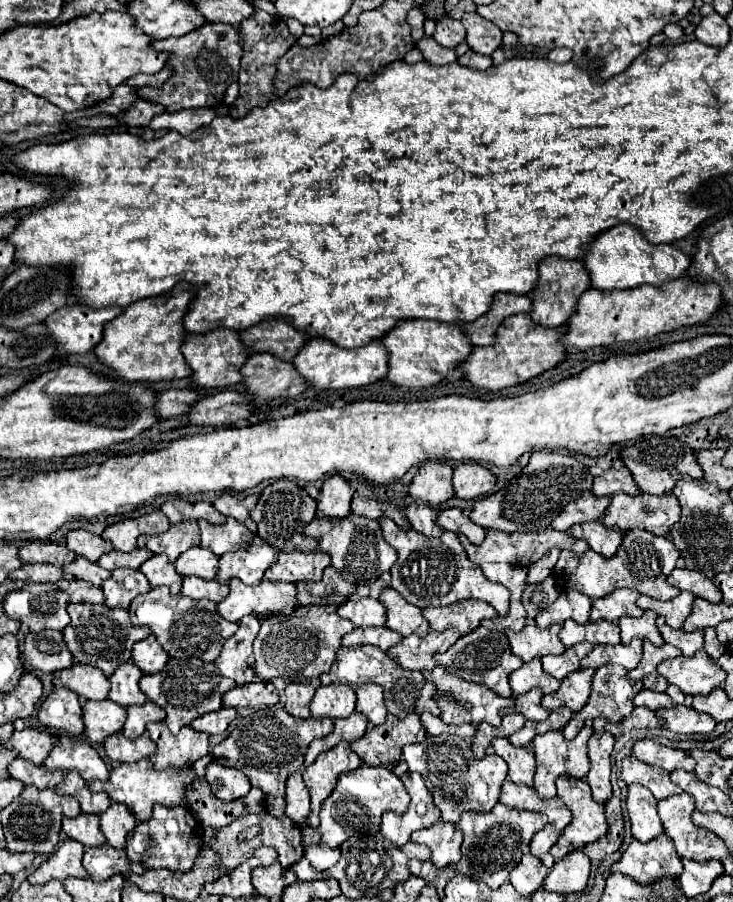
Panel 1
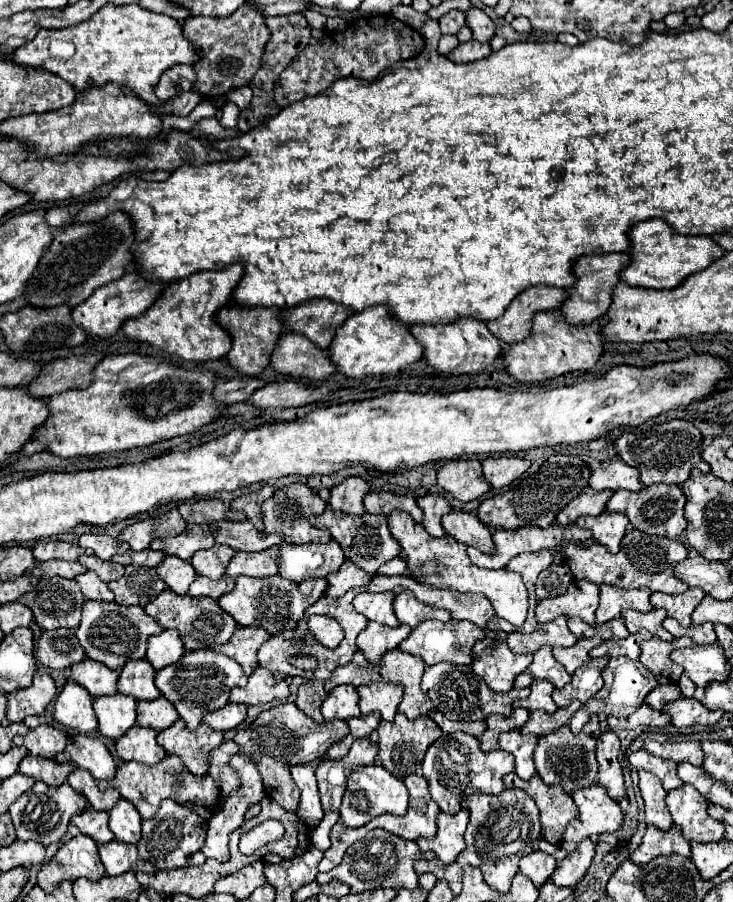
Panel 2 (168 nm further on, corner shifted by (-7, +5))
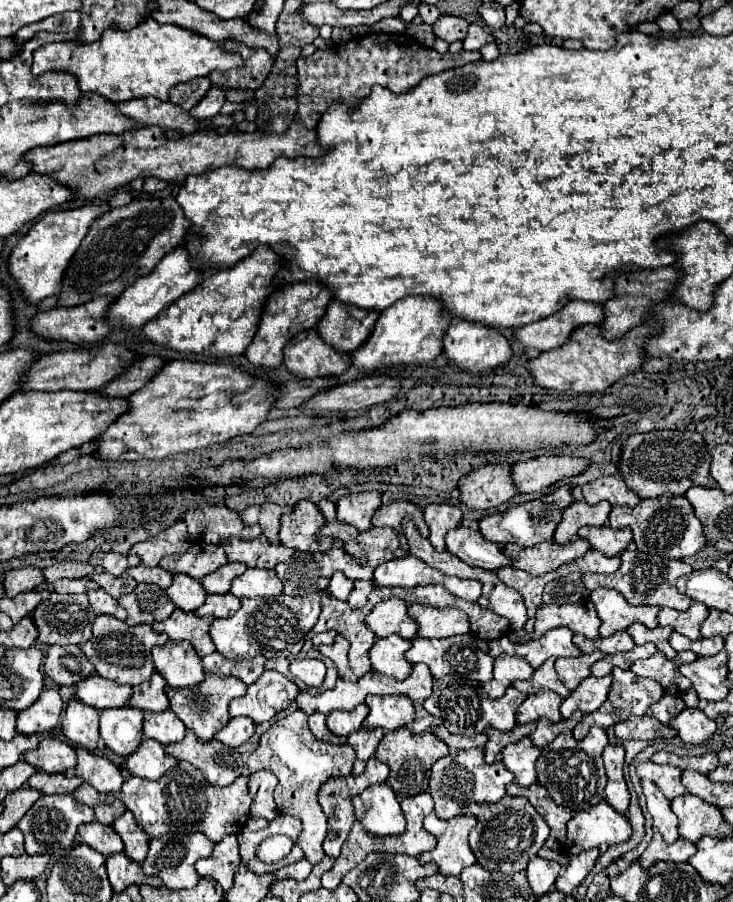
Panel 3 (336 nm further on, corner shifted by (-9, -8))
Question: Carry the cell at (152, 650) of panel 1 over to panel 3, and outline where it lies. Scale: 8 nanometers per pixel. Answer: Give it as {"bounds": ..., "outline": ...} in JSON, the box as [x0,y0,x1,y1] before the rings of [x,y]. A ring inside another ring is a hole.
{"bounds":[152,641,204,687],"outline":[[[168,641],[152,649],[156,671],[166,679],[170,687],[190,687],[204,679],[202,659],[194,653],[188,641]]]}

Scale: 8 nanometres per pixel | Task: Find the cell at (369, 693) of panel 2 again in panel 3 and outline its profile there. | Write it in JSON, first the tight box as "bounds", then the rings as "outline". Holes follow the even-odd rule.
{"bounds":[364,695,414,731],"outline":[[[368,695],[364,703],[370,709],[364,719],[366,729],[382,727],[386,731],[396,731],[410,725],[414,719],[414,705],[406,695]]]}

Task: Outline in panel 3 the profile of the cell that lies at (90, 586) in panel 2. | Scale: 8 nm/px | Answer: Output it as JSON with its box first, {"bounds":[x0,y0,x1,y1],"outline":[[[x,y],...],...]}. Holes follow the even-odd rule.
{"bounds":[86,589,126,619],"outline":[[[94,589],[90,593],[86,593],[90,599],[90,605],[96,613],[104,613],[104,615],[114,615],[118,619],[126,619],[126,611],[120,607],[120,603],[110,597],[104,589]]]}

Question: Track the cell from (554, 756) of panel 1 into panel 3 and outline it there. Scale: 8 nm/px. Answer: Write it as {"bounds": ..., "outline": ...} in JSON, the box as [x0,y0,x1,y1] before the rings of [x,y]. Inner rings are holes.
{"bounds":[536,727,608,811],"outline":[[[592,727],[582,741],[576,741],[570,733],[558,735],[550,745],[546,745],[546,749],[542,749],[542,755],[536,761],[538,783],[548,789],[550,797],[558,805],[570,807],[572,811],[590,809],[590,805],[596,805],[604,799],[606,771],[602,763],[602,751],[606,745],[608,735],[602,727]]]}

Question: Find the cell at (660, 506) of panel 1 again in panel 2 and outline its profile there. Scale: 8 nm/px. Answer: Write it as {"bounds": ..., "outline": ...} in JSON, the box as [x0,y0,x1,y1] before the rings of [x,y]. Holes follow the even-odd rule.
{"bounds":[606,484,686,538],"outline":[[[652,484],[644,486],[640,492],[628,492],[628,490],[616,490],[612,498],[606,504],[608,512],[622,512],[630,518],[636,530],[650,534],[650,536],[668,536],[678,538],[686,530],[686,518],[684,518],[684,504],[686,496],[680,486],[664,486],[664,484]]]}

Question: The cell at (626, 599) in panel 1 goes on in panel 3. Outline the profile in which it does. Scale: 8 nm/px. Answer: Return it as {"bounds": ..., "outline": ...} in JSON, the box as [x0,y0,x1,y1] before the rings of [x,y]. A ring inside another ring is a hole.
{"bounds":[590,589,658,637],"outline":[[[596,589],[590,593],[590,599],[602,621],[600,637],[610,637],[616,631],[624,631],[632,623],[642,623],[646,627],[656,627],[658,607],[632,607],[618,591]]]}

